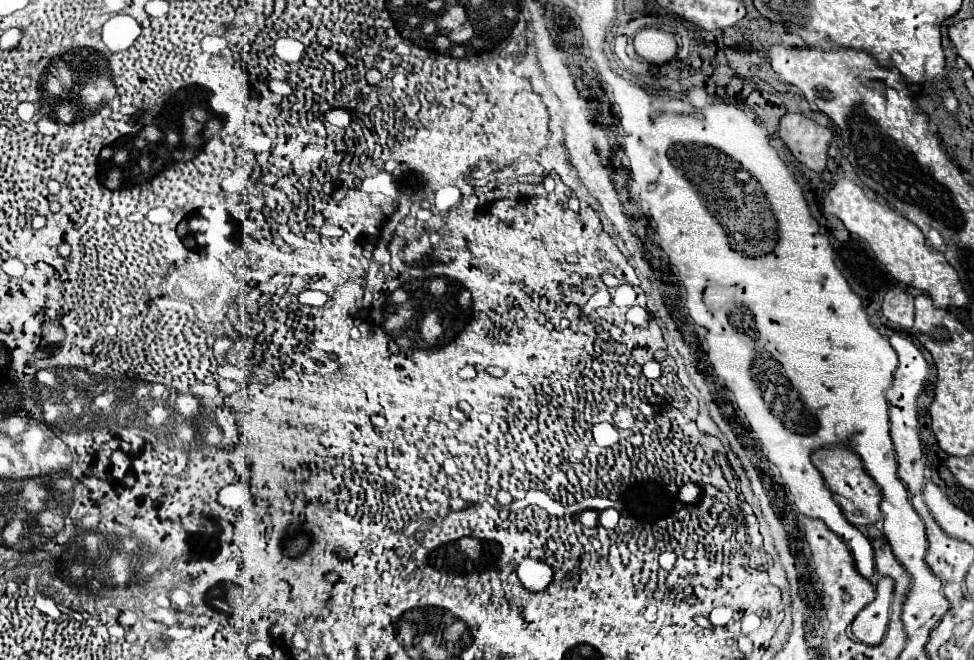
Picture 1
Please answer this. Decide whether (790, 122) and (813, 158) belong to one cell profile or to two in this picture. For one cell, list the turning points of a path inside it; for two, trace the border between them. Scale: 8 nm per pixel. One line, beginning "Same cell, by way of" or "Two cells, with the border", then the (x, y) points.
Same cell, by way of (804, 140)

